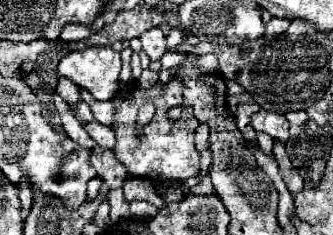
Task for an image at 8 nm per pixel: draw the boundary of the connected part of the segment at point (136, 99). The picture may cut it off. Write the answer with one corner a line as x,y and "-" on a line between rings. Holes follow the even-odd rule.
171,79
165,85
161,81
157,81
149,89
135,87
130,91
119,91
111,99
115,105
115,121
113,121
111,129
115,131
115,137
117,137
117,145
115,145
113,153
115,153
117,161
123,163
125,169
133,177
145,177
145,179
151,179
153,183
163,183
163,181
175,181
175,179
185,181
199,173
199,153
197,153
195,141
193,141
193,133
195,133
195,127
199,125
199,121
195,119
195,115
191,113
189,107
183,107
183,115
179,121
167,119
167,111
171,107
183,105
183,89
185,89
183,81
-
145,101
151,101
157,107
157,111
155,111
153,119
147,125
143,125
143,135
139,135
137,109

